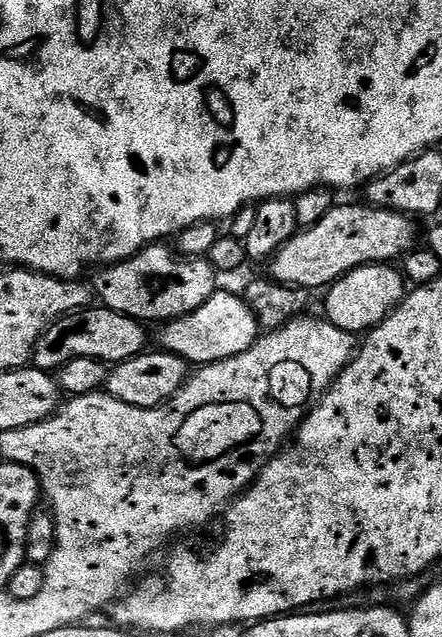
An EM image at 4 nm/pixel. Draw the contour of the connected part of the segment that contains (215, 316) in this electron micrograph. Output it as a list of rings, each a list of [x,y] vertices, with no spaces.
[[[221,290],[208,295],[205,303],[195,308],[195,312],[191,312],[186,318],[164,323],[160,330],[160,349],[178,354],[189,364],[208,364],[234,358],[247,352],[247,348],[254,346],[259,337],[257,318],[245,303],[244,297]]]

